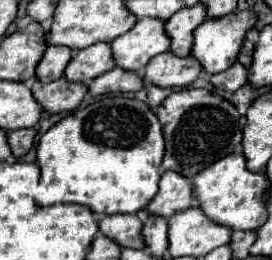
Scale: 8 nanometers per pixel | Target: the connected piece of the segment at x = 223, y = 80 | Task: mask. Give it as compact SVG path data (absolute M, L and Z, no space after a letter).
M239 61L235 65L231 65L227 71L215 73L211 75L211 83L217 89L225 89L225 91L237 91L239 87L243 87L247 83L247 69L243 65L239 65Z

